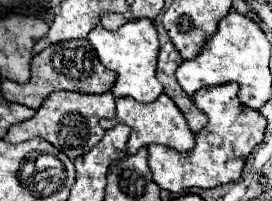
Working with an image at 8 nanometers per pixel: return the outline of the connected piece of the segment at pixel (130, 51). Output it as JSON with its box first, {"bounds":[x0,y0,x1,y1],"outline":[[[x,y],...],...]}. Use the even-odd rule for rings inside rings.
{"bounds":[88,20,162,102],"outline":[[[132,20],[120,26],[116,32],[108,32],[102,26],[96,26],[88,40],[92,42],[100,62],[118,74],[116,84],[112,86],[112,94],[116,98],[120,96],[132,96],[138,102],[154,102],[162,94],[162,86],[156,78],[156,60],[158,60],[158,32],[152,24],[152,20]]]}

